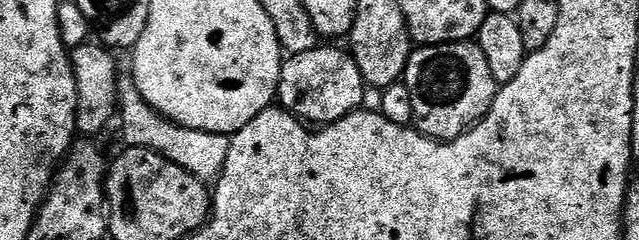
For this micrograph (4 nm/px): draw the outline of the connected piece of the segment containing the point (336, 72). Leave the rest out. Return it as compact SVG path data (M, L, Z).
M316 46L307 52L296 52L284 59L279 75L277 100L292 116L311 126L332 124L360 107L365 85L361 70L346 51Z

